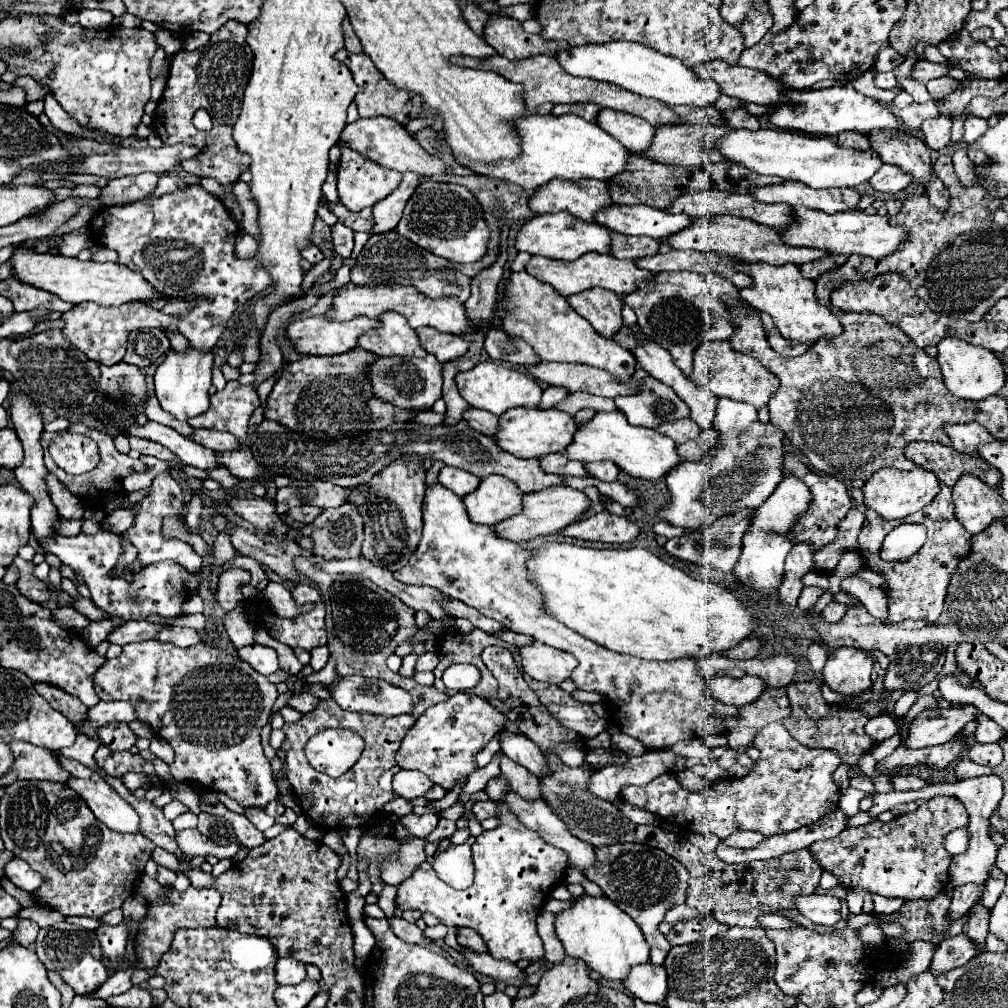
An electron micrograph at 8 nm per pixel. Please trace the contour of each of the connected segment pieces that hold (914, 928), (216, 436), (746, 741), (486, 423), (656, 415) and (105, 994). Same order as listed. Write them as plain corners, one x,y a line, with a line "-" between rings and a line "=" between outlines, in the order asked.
940,892
940,896
934,896
932,900
912,900
904,902
904,906
890,914
880,916
882,922
900,924
904,928
902,940
906,944
914,940
924,940
934,946
940,944
944,934
950,926
950,894
=
202,428
194,430
194,434
190,436
194,442
214,450
214,452
224,452
224,450
236,450
238,448
238,440
230,434
230,432
220,432
220,430
204,430
202,436
=
784,688
778,690
766,690
760,694
760,700
740,708
740,718
728,734
728,746
750,746
752,736
770,722
780,722
784,716
788,716
788,696
=
468,406
462,414
462,420
466,424
470,424
470,428
474,428
482,434
488,434
488,436
494,436
498,430
498,416
486,412
486,410
476,410
476,408
=
648,376
636,396
614,398
618,410
622,410
632,426
656,428
664,422
674,422
690,416
690,408
674,394
666,384
=
126,968
126,970
116,970
114,976
108,978
106,984
102,984
96,992
92,992
92,998
110,998
110,996
116,996
116,994
124,994
132,988
132,968

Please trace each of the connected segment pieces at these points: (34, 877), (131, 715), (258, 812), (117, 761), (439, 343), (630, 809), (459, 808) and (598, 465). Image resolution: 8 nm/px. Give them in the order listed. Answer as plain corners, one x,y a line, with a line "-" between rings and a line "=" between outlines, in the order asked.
14,858
10,860
6,866
4,866
4,876
14,882
18,888
26,890
26,892
32,892
40,886
42,882
42,876
38,872
34,872
24,860
20,858
=
98,702
92,706
86,714
86,720
76,726
80,734
85,734
94,740
100,740
97,736
96,728
106,726
108,722
119,721
130,723
136,720
133,706
128,706
128,702
=
244,808
244,816
260,830
268,830
270,826
274,826
274,818
270,818
262,808
=
100,742
100,748
94,754
94,760
96,760
100,770
104,770
108,776
116,776
120,780
128,772
138,772
140,774
142,772
142,764
144,764
144,758
140,754
132,754
128,750
112,752
102,742
=
418,328
416,334
420,338
422,348
428,354
434,354
436,360
440,360
442,364
464,356
470,346
462,336
444,334
444,332
438,332
436,328
=
624,804
620,806
620,810
624,812
624,816
628,816
632,822
636,824
656,824
656,816
650,814
648,810
642,810
642,808
634,808
632,804
=
456,802
449,808
445,810
440,810
440,812
438,812
438,816
440,816
440,818
456,821
456,819
459,819
463,815
463,813
464,813
463,804
=
610,460
588,462
586,468
588,468
590,476
594,476
594,478
598,478
598,480
608,480
608,482
616,480
616,476
618,476
618,472
620,472
620,468
618,468
614,462
610,462

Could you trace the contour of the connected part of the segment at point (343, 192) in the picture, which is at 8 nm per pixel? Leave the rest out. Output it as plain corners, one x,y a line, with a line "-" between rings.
338,144
342,158
338,162
338,194
340,194
340,202
352,210
352,212
360,212
366,206
374,206
378,200
386,198
392,190
398,188
402,174
396,170
388,170
382,168
380,164
368,160
366,156
362,156
360,152
354,152
350,146
346,144

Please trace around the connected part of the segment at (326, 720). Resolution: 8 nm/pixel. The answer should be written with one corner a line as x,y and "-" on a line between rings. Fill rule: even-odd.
326,698
326,700
320,700
318,706
310,714
304,714
298,722
282,726
286,738
280,748
286,752
286,758
284,758
286,760
286,776
292,786
292,792
298,798
302,812
308,816
308,820
318,830
324,830
324,832
330,832
336,828
338,828
338,832
346,830
346,828
362,830
362,838
358,844
358,856
364,856
370,860
368,874
372,880
374,894
380,894
380,890
384,888
384,882
380,880
378,862
388,858
398,848
398,842
392,836
380,838
380,836
372,834
372,826
382,818
384,804
394,798
394,794
380,790
378,778
382,772
396,766
396,752
402,744
402,738
406,736
406,732
412,728
414,722
416,720
410,714
390,718
390,716
378,716
378,714
370,714
370,712
344,712
332,698
-
324,728
350,728
350,730
358,732
366,742
362,758
340,778
330,778
330,776
320,774
310,768
308,760
304,760
304,744
308,742
310,736
314,736
316,732
320,732

